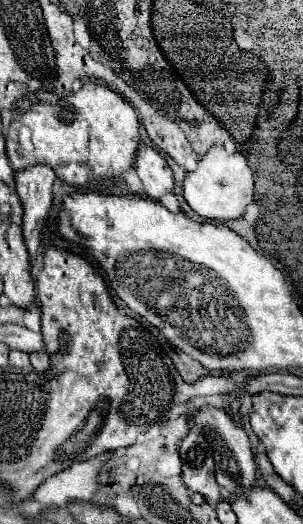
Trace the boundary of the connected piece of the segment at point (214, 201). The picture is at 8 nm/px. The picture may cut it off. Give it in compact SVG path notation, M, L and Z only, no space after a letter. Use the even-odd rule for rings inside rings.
M212 147L198 163L198 169L186 175L184 199L202 219L230 221L244 217L246 207L254 201L254 175L246 157L240 153L228 155L222 147Z

